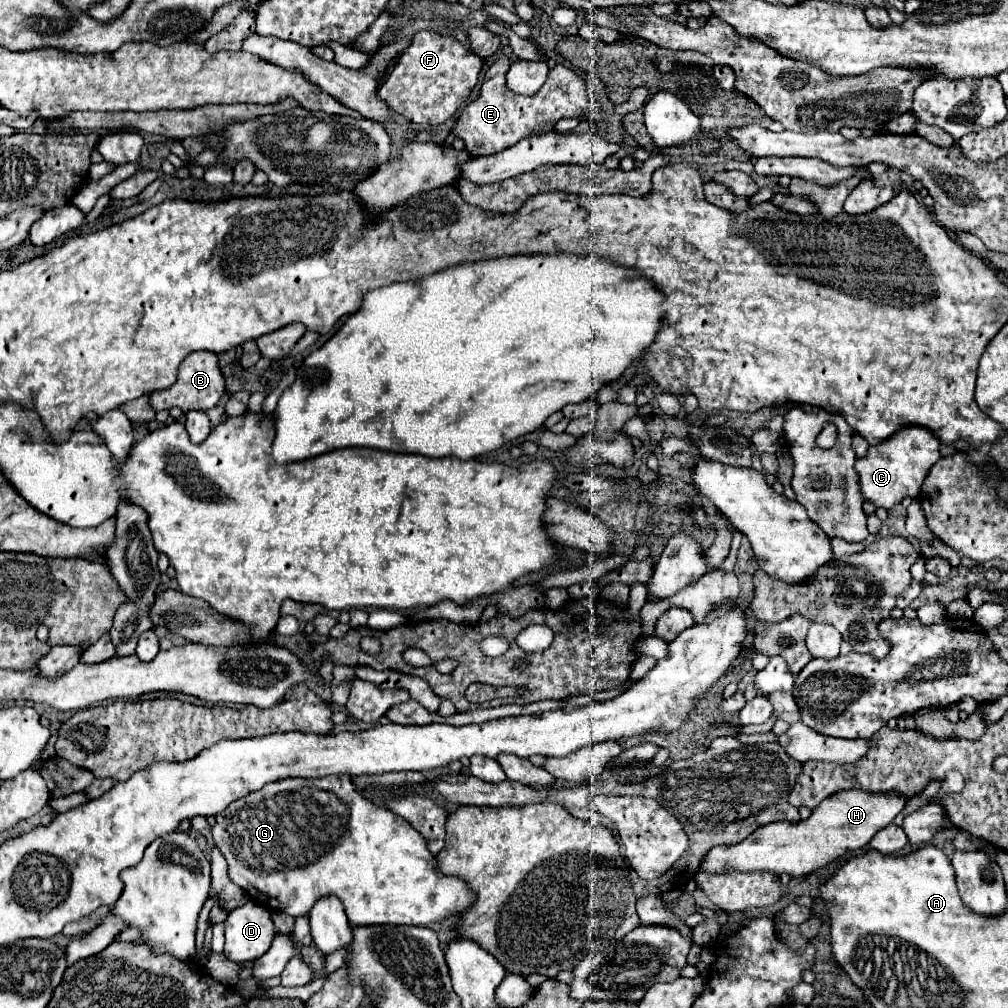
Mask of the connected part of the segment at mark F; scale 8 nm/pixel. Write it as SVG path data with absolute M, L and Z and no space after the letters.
M421 30L414 35L412 45L398 57L398 63L394 65L394 69L386 75L382 83L382 97L391 109L404 115L406 119L414 123L438 125L450 119L458 111L458 107L468 99L470 91L478 83L478 75L480 75L483 64L483 59L464 47L453 36L431 30Z

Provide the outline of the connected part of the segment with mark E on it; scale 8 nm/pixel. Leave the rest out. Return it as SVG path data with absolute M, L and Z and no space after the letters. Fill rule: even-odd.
M506 57L496 59L496 63L486 71L486 77L480 87L480 95L470 105L466 105L466 109L460 113L460 117L456 119L456 125L452 129L452 133L466 143L466 149L472 151L474 157L492 155L502 149L508 149L528 135L550 133L550 131L554 131L556 121L560 121L564 117L580 119L580 117L588 115L588 117L596 119L598 123L602 123L606 119L602 109L598 107L598 103L594 103L590 97L592 93L590 93L588 81L582 75L576 75L566 65L558 63L550 71L540 93L536 93L534 97L516 95L506 87L506 72L510 66L510 60Z

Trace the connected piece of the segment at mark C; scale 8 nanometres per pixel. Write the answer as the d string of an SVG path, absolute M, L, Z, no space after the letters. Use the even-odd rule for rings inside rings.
M920 425L900 427L892 437L868 449L866 457L856 461L856 471L860 475L860 489L866 501L872 501L876 507L892 509L906 495L916 497L920 493L922 481L932 469L932 465L940 459L940 439L934 437L930 429Z

